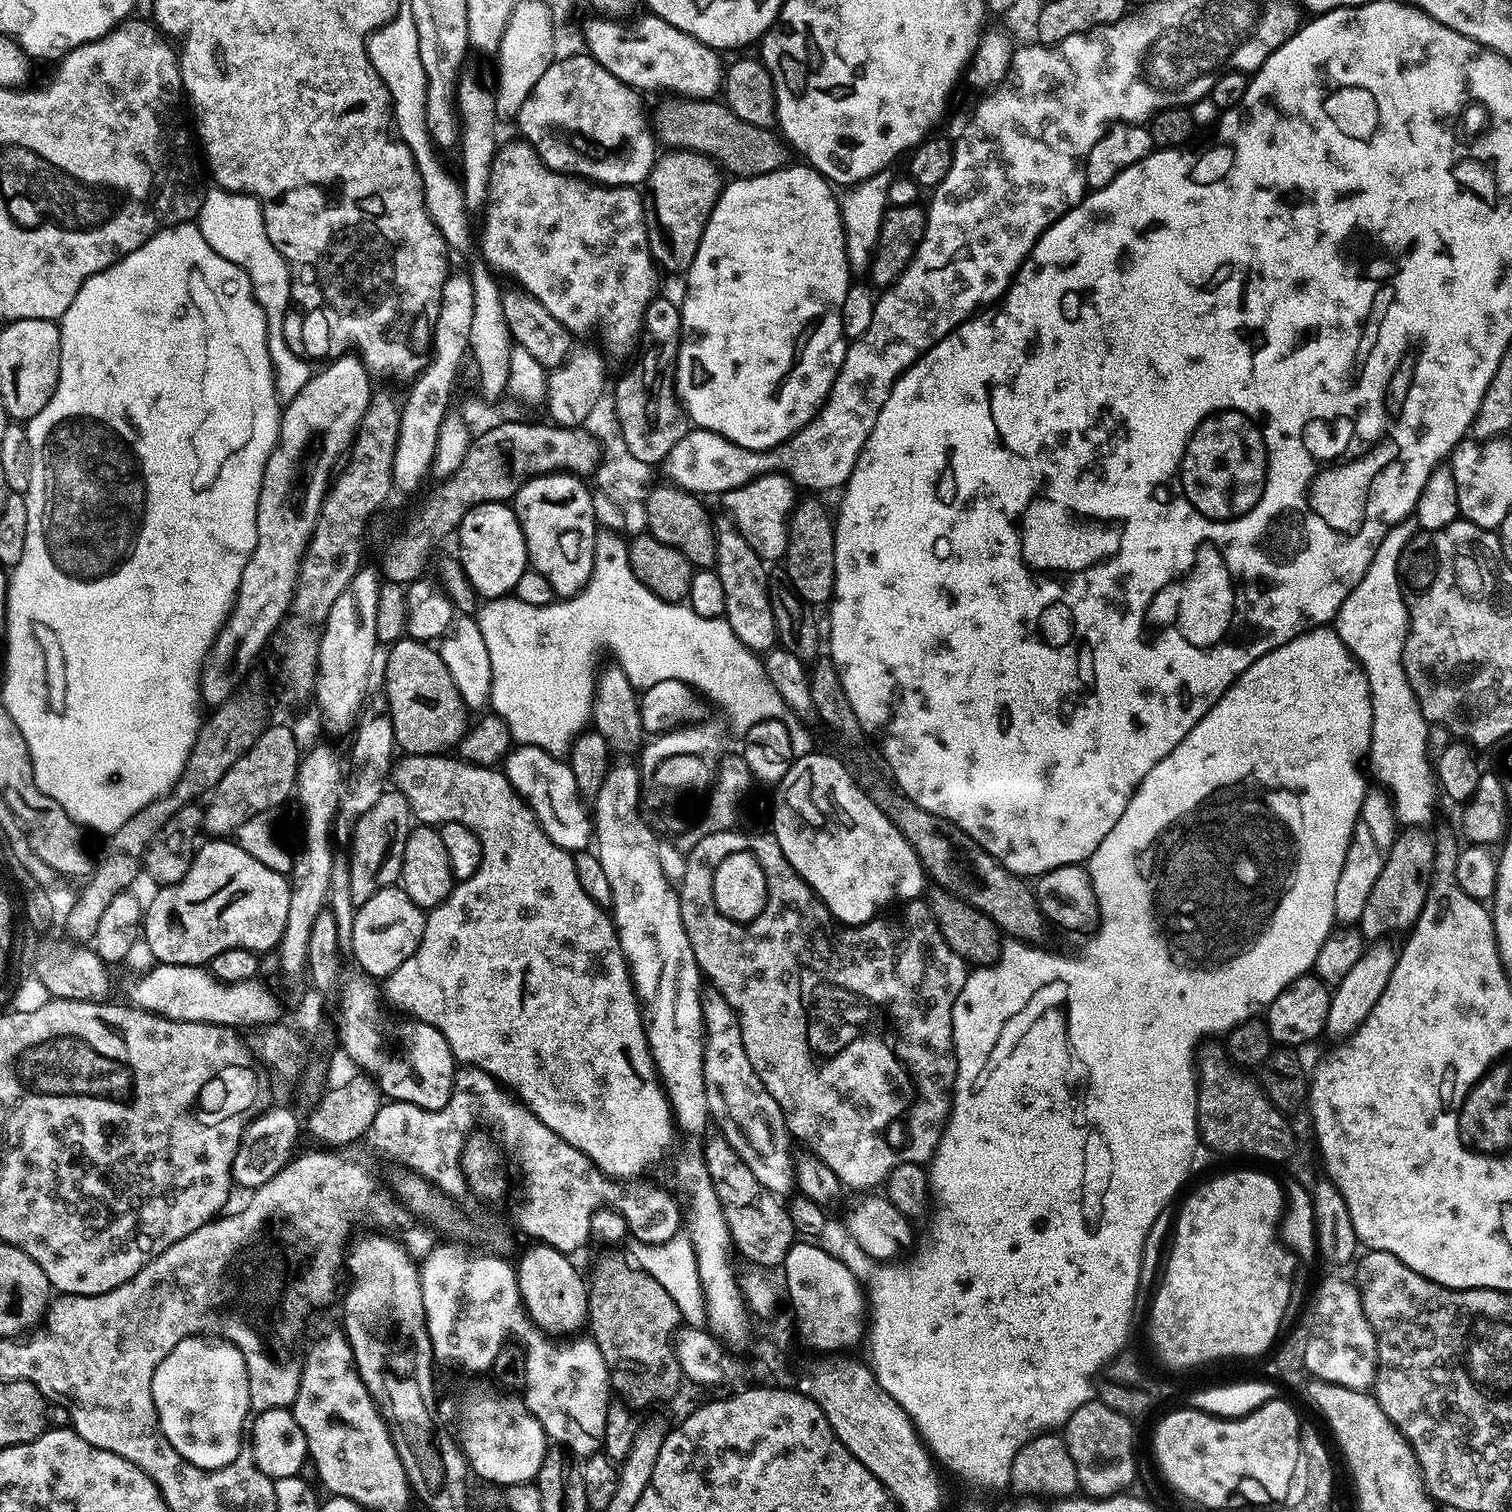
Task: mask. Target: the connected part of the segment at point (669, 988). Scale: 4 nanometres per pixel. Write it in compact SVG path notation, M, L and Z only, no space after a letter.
M613 759L609 763L608 773L602 778L602 786L594 797L594 855L610 882L610 915L615 923L624 957L628 960L628 971L632 973L632 987L636 989L636 998L640 1001L646 1038L656 1063L656 1072L660 1075L660 1083L668 1095L677 1125L681 1129L698 1128L710 1118L703 1076L705 1028L703 999L700 994L702 973L696 965L690 938L686 938L686 930L682 926L679 891L674 887L673 881L672 884L668 881L664 864L660 861L660 840L656 837L655 830L647 824L649 821L640 809L640 769L633 761L632 764L628 761L631 759L622 759L626 760Z

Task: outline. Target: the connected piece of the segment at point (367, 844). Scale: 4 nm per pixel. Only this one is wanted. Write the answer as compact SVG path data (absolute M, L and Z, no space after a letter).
M386 790L354 826L350 851L352 858L347 861L350 876L350 895L356 906L364 904L366 898L374 898L378 890L393 887L400 879L402 858L406 850L406 838L414 827L410 802L401 792Z

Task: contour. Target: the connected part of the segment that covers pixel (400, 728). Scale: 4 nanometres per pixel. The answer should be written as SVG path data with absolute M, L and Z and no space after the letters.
M405 638L391 645L387 652L382 692L388 698L397 749L409 756L439 756L455 749L470 727L470 712L464 707L458 686L454 686L454 678L450 678L450 670L446 670L446 662L442 662L439 651L431 643Z

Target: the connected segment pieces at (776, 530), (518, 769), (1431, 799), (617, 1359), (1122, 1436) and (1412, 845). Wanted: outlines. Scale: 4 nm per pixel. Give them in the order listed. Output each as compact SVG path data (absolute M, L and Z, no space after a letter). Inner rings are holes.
M779 471L767 472L763 476L723 493L722 500L736 529L750 542L752 549L765 562L783 561L788 550L788 525L798 503L797 485Z
M516 746L509 751L502 764L502 771L508 777L508 781L514 786L514 790L519 792L523 800L528 804L544 825L544 833L551 838L558 846L562 846L570 853L577 853L587 849L590 844L590 828L584 823L589 823L590 812L584 809L586 804L585 797L580 795L580 790L574 782L574 774L571 768L563 759L558 758L555 764L552 764L556 757L550 760L544 760L544 755L548 753L541 748L529 748L527 746ZM536 772L540 772L540 788L544 788L544 772L556 772L556 788L552 792L540 792L536 796Z
M1409 518L1391 528L1386 538L1378 546L1366 574L1362 574L1362 582L1350 590L1346 602L1338 610L1334 627L1342 642L1352 652L1352 657L1362 666L1366 674L1366 682L1370 686L1372 699L1372 741L1368 747L1367 763L1372 763L1372 772L1385 784L1395 819L1404 826L1426 826L1435 814L1438 785L1433 761L1428 760L1428 719L1418 706L1418 698L1406 678L1406 670L1402 662L1402 654L1408 637L1408 607L1404 601L1404 586L1400 579L1400 560L1408 549L1408 544L1418 535L1415 519Z
M604 1256L596 1264L596 1269L592 1272L592 1280L590 1276L590 1283L588 1284L588 1318L586 1321L587 1327L592 1327L590 1331L591 1340L598 1346L598 1350L602 1350L602 1358L604 1359L604 1367L606 1369L606 1380L612 1388L617 1392L619 1399L627 1404L633 1410L641 1410L640 1408L652 1408L655 1404L664 1404L667 1400L672 1400L680 1392L680 1383L685 1383L682 1366L679 1365L678 1358L675 1354L675 1346L673 1340L677 1338L677 1331L681 1327L682 1319L678 1306L675 1305L674 1299L667 1294L665 1287L661 1283L656 1282L654 1278L646 1272L646 1270L639 1267L639 1265L632 1262L631 1259L624 1256Z
M1093 1398L1078 1406L1062 1425L1064 1444L1070 1450L1070 1458L1074 1458L1078 1485L1089 1497L1118 1496L1131 1489L1128 1487L1136 1480L1136 1432L1132 1424L1117 1408Z
M1408 828L1395 837L1389 856L1376 879L1358 923L1358 931L1365 941L1380 942L1392 938L1395 932L1407 933L1424 908L1425 896L1431 884L1435 841L1418 828Z

